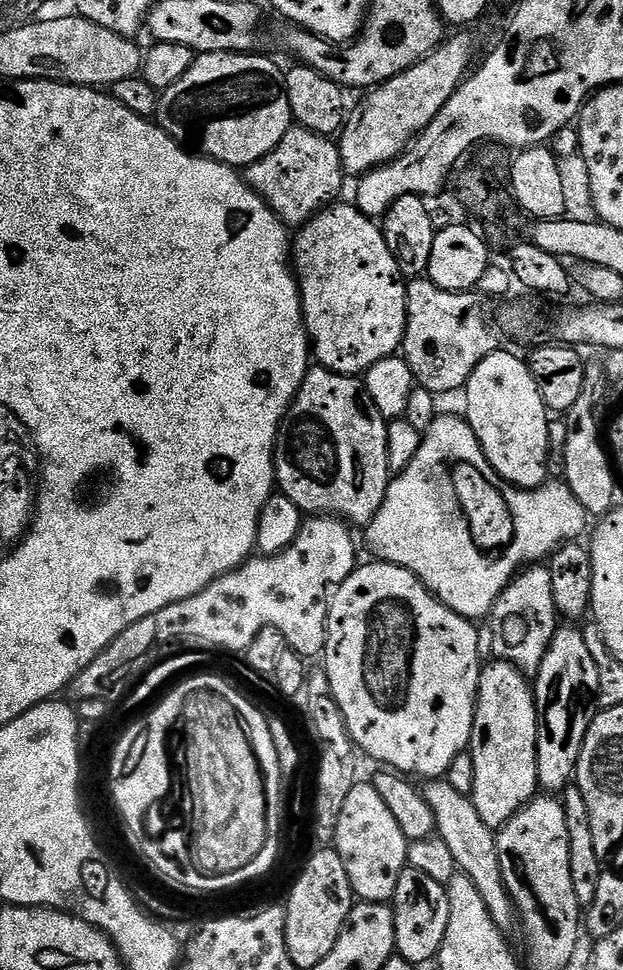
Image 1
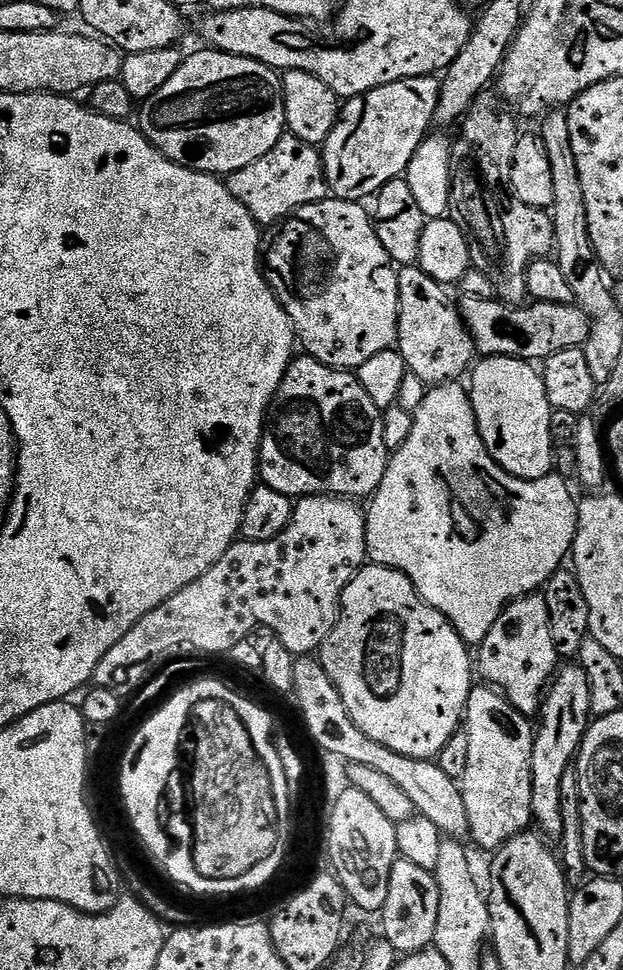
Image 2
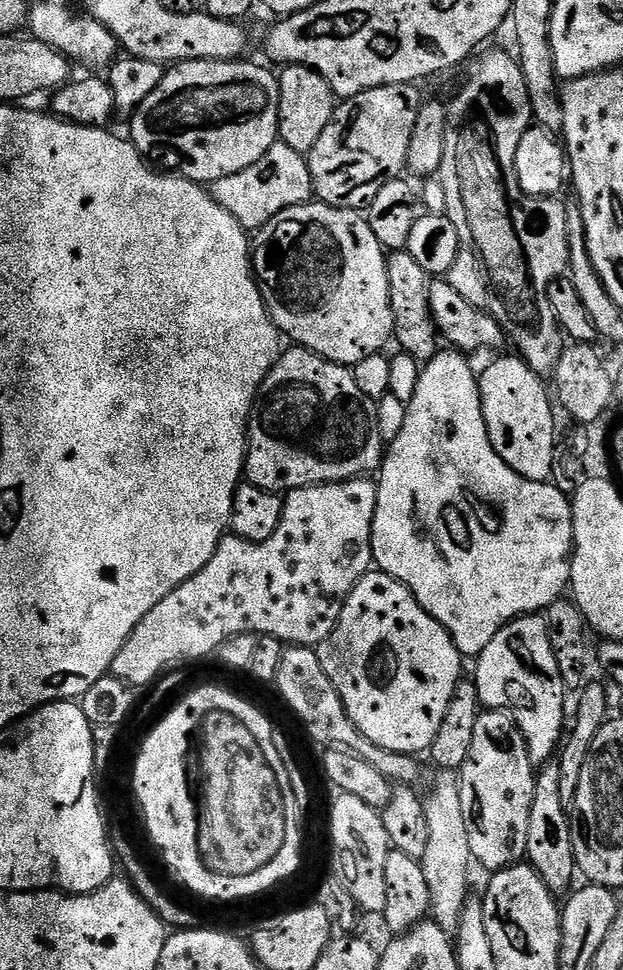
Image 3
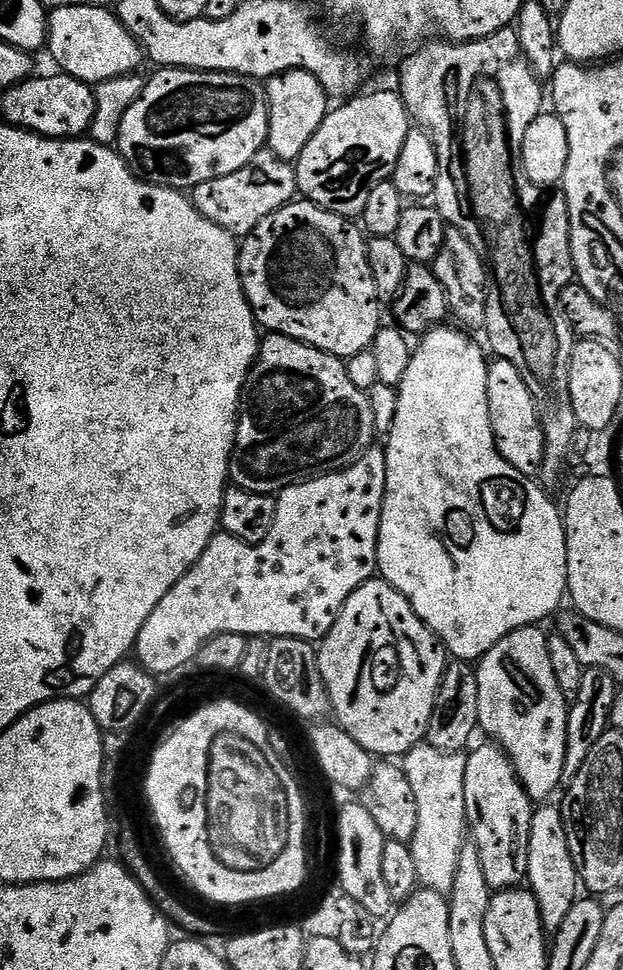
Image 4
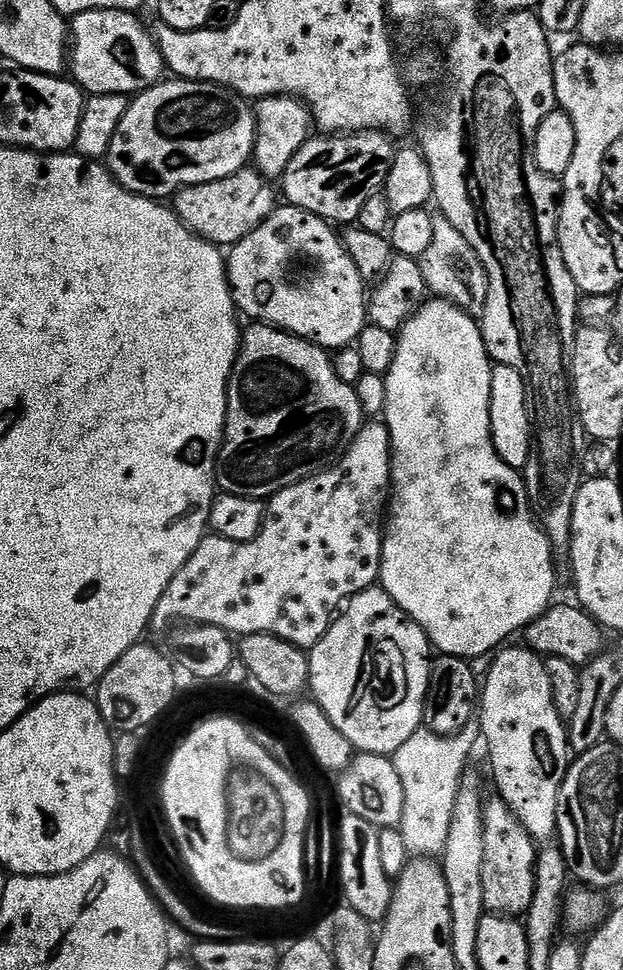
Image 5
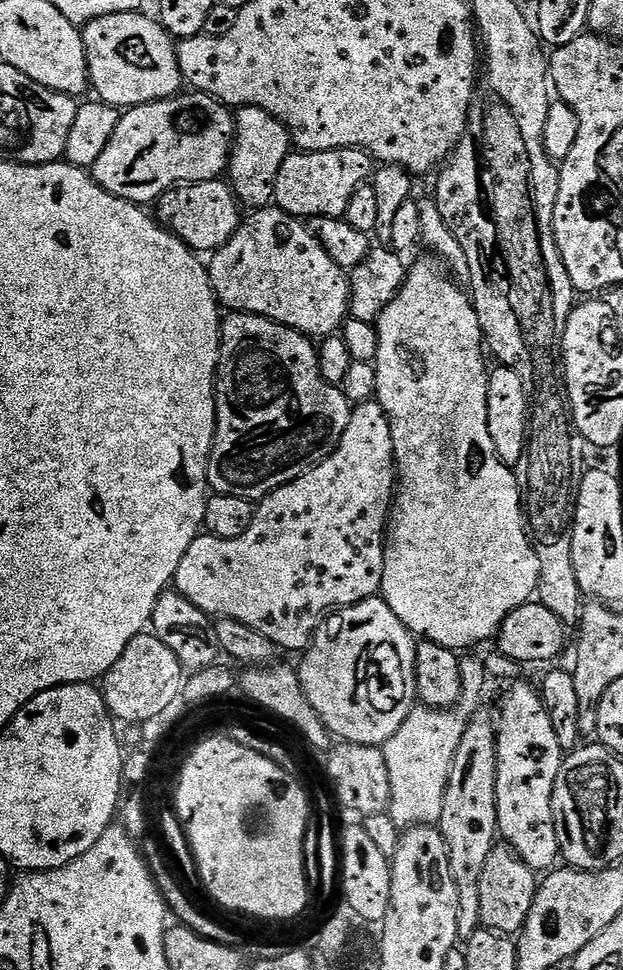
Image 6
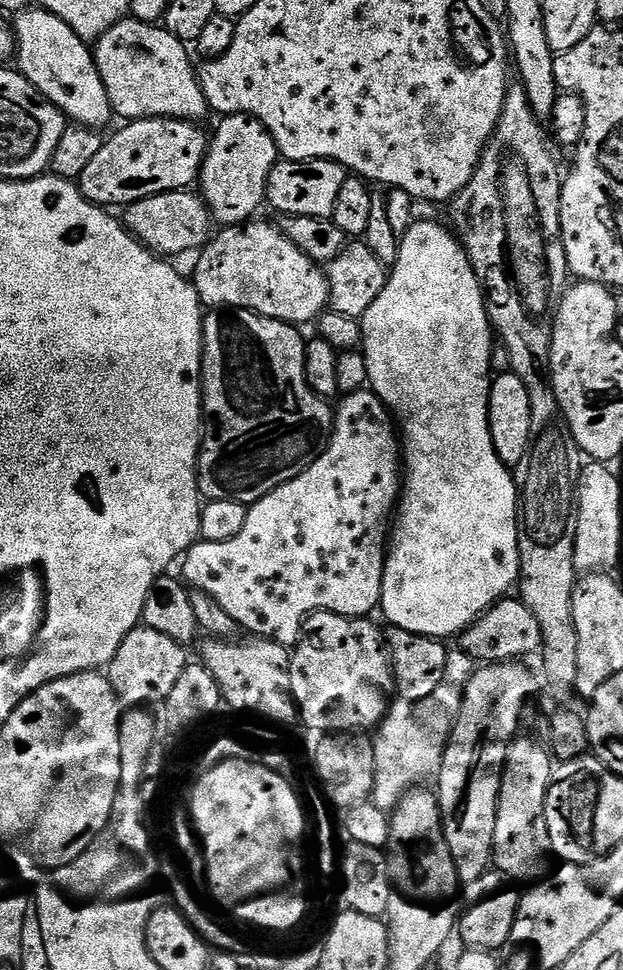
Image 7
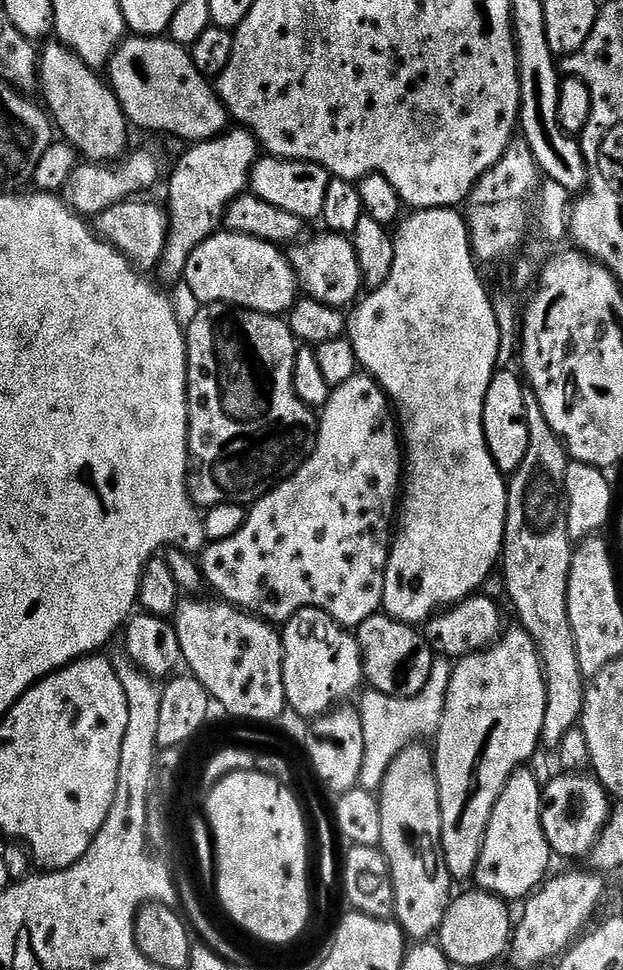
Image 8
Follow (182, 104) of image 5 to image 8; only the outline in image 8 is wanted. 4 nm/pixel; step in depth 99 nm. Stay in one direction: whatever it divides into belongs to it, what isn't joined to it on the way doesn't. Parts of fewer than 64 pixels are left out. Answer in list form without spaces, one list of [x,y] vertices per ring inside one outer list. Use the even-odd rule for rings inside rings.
[[[129,151],[119,162],[80,162],[70,182],[62,190],[62,199],[72,207],[73,212],[85,218],[100,216],[110,206],[118,202],[139,197],[147,188],[152,188],[160,180],[160,164],[152,152]]]

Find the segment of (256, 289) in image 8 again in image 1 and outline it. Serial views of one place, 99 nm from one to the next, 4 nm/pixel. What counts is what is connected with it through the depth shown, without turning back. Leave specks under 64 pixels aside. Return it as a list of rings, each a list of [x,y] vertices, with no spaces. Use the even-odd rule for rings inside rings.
[[[333,203],[331,206],[317,212],[307,224],[297,231],[300,232],[297,236],[295,233],[290,244],[290,260],[294,265],[294,275],[300,286],[300,305],[304,311],[304,325],[308,327],[308,338],[311,347],[314,349],[315,359],[316,356],[320,359],[317,360],[319,367],[328,368],[340,376],[359,377],[367,372],[370,366],[374,366],[374,362],[382,362],[382,358],[395,356],[401,351],[404,342],[404,331],[408,325],[408,315],[406,314],[408,285],[406,278],[398,270],[398,262],[394,262],[394,254],[390,254],[390,246],[386,246],[386,238],[381,225],[373,217],[366,215],[351,203],[348,203],[349,205],[340,203]]]

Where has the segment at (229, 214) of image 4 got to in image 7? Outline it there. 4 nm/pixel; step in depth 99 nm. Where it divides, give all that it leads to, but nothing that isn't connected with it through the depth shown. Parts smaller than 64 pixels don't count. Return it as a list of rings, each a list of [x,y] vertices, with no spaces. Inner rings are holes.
[[[177,190],[154,194],[127,205],[123,223],[129,232],[148,249],[161,258],[176,258],[183,252],[195,253],[208,243],[214,232],[212,212],[204,197],[192,190]]]

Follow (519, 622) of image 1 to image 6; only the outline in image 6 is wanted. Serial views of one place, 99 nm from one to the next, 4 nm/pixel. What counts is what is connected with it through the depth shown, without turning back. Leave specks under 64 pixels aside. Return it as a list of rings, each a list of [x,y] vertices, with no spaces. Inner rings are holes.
[[[512,684],[504,692],[504,697],[500,700],[500,720],[495,721],[496,726],[496,826],[498,836],[501,841],[511,851],[516,853],[518,858],[522,858],[522,862],[526,862],[526,866],[530,866],[532,871],[537,874],[547,873],[549,870],[557,867],[558,861],[561,859],[560,843],[558,842],[558,834],[554,826],[554,810],[552,809],[552,795],[554,794],[554,782],[558,782],[558,774],[560,767],[564,764],[566,753],[558,746],[558,737],[554,734],[554,726],[550,722],[550,714],[548,707],[544,705],[544,700],[535,687],[532,688],[528,684]]]

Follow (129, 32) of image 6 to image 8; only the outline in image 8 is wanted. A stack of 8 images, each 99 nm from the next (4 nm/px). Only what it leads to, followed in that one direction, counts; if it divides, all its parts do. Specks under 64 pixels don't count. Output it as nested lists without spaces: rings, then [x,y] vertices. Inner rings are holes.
[[[129,35],[112,55],[106,76],[129,125],[137,124],[148,132],[169,132],[187,142],[213,140],[229,127],[228,110],[209,77],[194,66],[191,51],[171,38]]]

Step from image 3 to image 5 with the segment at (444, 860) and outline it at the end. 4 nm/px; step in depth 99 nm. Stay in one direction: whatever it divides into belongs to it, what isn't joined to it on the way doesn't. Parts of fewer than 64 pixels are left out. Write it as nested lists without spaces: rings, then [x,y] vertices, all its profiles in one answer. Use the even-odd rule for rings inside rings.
[[[473,718],[465,728],[453,736],[439,736],[427,730],[410,734],[402,746],[391,757],[398,770],[398,778],[402,778],[402,794],[404,795],[404,809],[399,830],[402,838],[406,838],[409,853],[416,858],[436,858],[443,853],[446,838],[450,838],[450,818],[454,816],[454,802],[460,793],[460,782],[464,779],[466,769],[469,767],[468,759],[476,748],[476,740],[481,739],[479,719]]]

